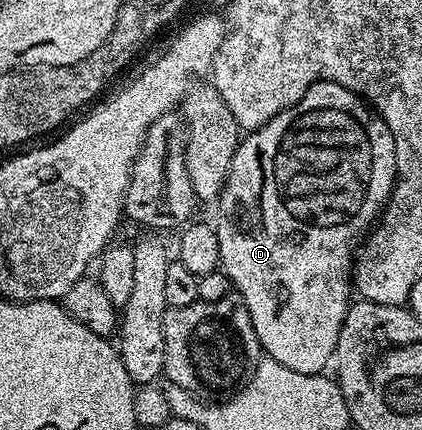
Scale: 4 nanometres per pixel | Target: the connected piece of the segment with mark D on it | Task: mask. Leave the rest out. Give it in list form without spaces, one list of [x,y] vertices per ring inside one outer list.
[[[320,80],[318,84],[309,87],[307,94],[303,94],[303,98],[295,102],[295,106],[283,110],[275,118],[271,118],[271,122],[250,131],[246,136],[249,137],[246,140],[244,137],[238,143],[235,156],[231,158],[229,177],[221,187],[221,195],[215,201],[218,212],[215,227],[219,234],[221,268],[229,276],[230,285],[235,289],[236,295],[242,296],[245,300],[247,310],[251,314],[251,326],[255,326],[255,334],[259,338],[264,355],[291,370],[299,370],[299,374],[315,376],[324,373],[328,364],[330,367],[337,351],[339,330],[343,326],[345,312],[351,303],[349,292],[351,296],[351,273],[355,263],[355,249],[362,243],[363,237],[370,231],[371,225],[384,209],[389,193],[393,190],[393,181],[397,178],[393,135],[388,126],[381,121],[380,116],[376,115],[372,107],[361,97],[335,82]]]

